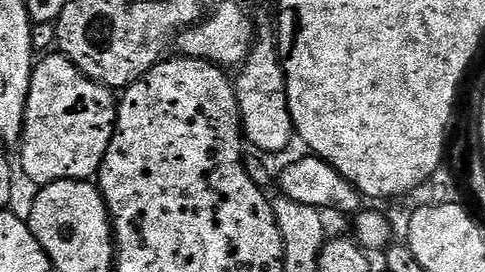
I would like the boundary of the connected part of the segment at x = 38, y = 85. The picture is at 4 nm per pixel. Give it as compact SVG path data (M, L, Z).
M49 52L44 55L45 58L36 63L33 68L33 75L31 76L31 88L27 96L27 108L25 109L25 133L21 135L19 149L21 149L21 166L19 162L19 170L26 174L31 181L37 182L38 187L47 185L53 181L67 181L69 179L89 180L100 171L105 153L109 147L109 141L113 139L113 130L117 127L117 104L119 101L118 95L109 87L99 84L95 80L91 80L79 68L75 68L75 64L70 58L65 57L60 52Z

